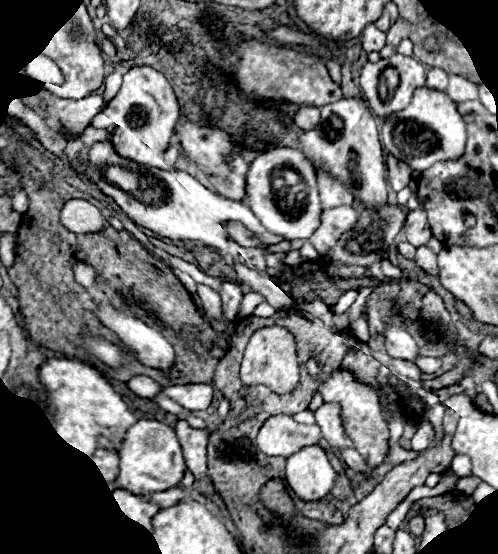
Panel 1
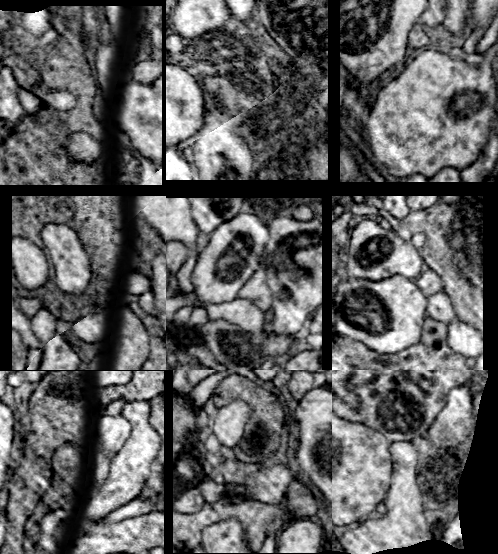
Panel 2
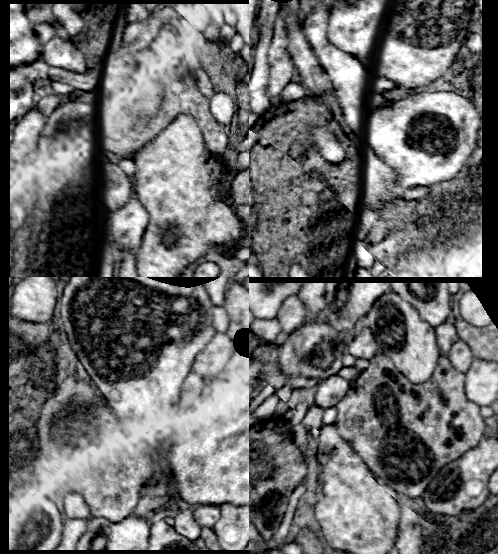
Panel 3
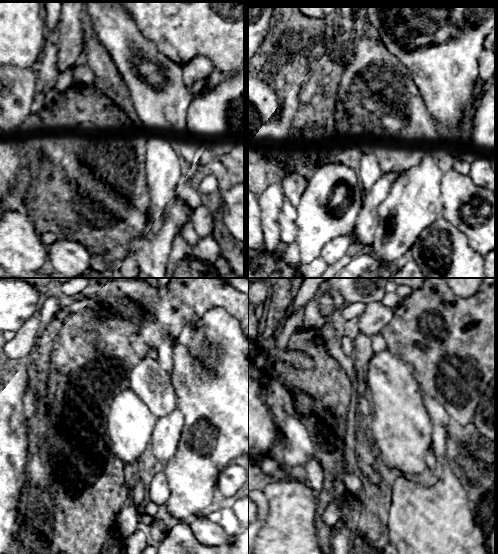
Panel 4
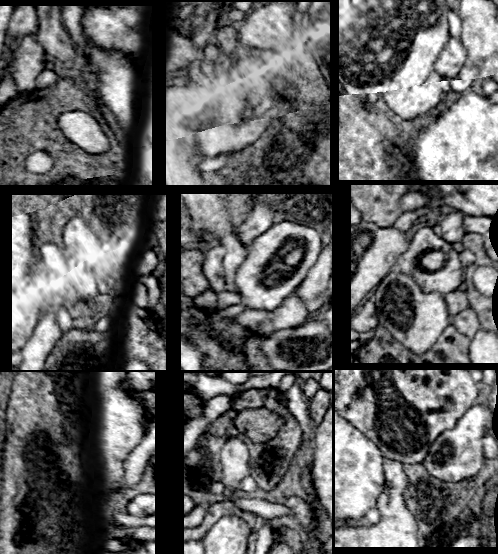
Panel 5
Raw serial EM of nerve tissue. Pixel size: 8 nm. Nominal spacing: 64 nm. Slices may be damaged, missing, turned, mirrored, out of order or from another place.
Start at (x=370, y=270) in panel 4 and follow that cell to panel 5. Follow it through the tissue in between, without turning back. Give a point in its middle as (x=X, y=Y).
(x=309, y=349)

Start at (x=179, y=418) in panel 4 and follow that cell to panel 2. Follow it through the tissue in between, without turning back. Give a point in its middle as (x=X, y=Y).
(x=114, y=430)

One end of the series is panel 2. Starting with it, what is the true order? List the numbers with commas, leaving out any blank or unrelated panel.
2, 1, 5, 3, 4

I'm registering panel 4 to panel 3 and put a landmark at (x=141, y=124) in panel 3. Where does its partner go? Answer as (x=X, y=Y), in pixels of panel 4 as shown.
(x=181, y=326)

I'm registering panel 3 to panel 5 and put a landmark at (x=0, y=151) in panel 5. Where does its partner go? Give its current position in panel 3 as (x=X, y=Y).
(x=274, y=191)

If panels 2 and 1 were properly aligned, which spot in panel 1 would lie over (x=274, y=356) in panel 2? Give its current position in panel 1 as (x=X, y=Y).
(x=392, y=235)

